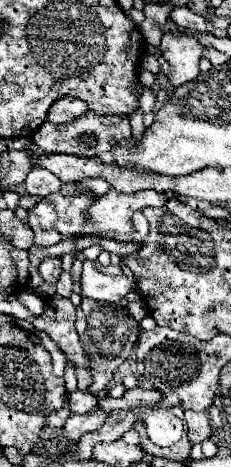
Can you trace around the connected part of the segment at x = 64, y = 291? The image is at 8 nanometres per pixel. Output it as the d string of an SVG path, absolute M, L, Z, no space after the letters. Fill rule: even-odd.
M64 272L64 274L60 276L60 280L58 280L58 284L56 284L56 294L58 294L58 296L70 298L70 294L72 294L72 280L70 280L70 278L72 278L70 272Z

